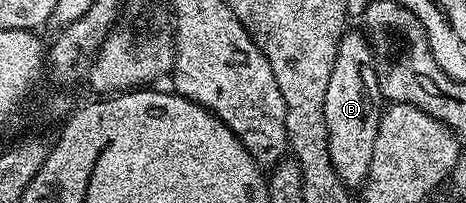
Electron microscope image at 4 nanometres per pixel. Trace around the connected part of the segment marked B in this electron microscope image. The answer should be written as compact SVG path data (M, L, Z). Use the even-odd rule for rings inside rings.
M345 32L338 43L338 55L334 59L334 71L330 71L330 87L326 87L324 104L330 163L345 186L363 186L368 177L381 112L382 98L376 65L372 61L372 47L363 32Z

